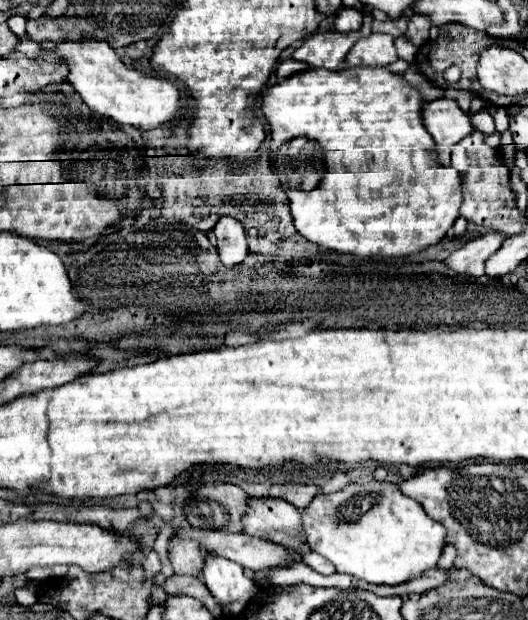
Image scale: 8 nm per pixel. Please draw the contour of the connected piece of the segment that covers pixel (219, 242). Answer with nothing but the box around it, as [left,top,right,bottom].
[214,216,248,266]

